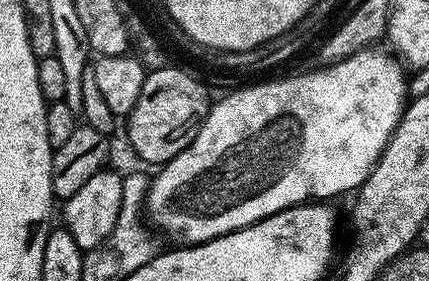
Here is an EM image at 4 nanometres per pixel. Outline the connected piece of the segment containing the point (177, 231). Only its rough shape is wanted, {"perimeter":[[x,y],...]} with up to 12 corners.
{"perimeter":[[406,69],[228,93],[144,199],[176,243],[359,190]]}

